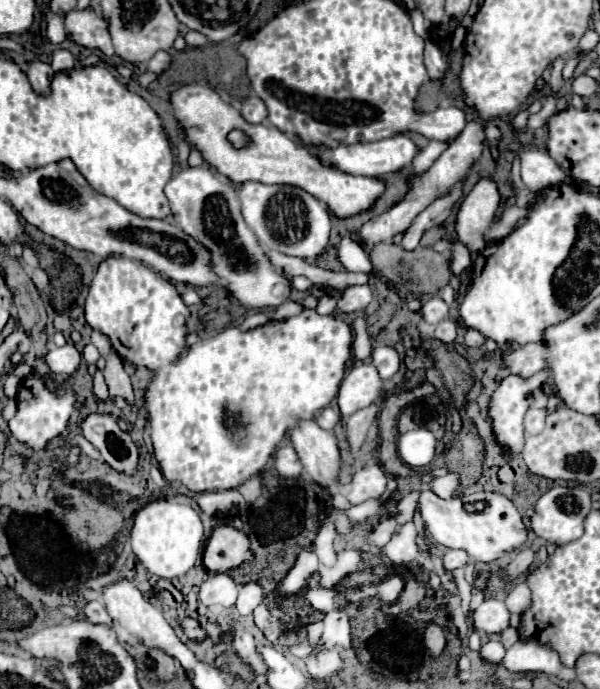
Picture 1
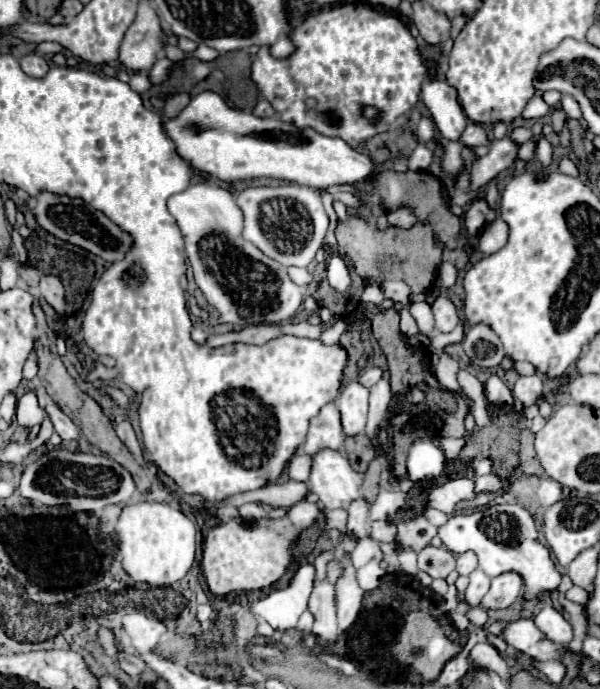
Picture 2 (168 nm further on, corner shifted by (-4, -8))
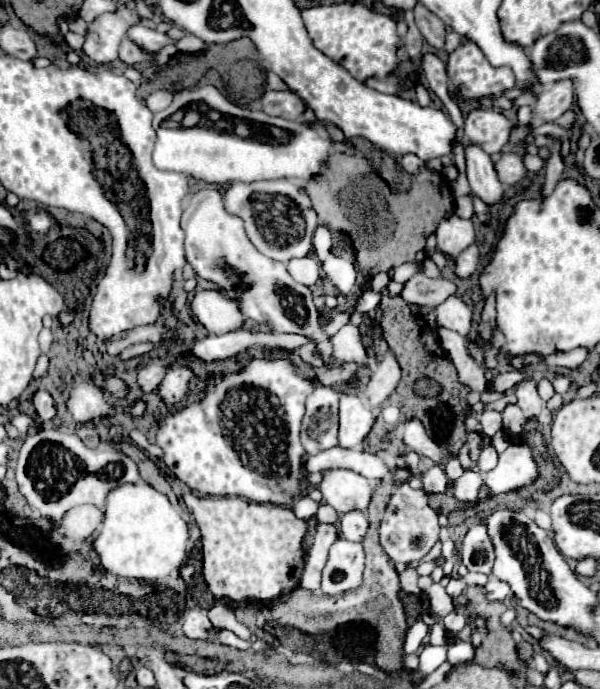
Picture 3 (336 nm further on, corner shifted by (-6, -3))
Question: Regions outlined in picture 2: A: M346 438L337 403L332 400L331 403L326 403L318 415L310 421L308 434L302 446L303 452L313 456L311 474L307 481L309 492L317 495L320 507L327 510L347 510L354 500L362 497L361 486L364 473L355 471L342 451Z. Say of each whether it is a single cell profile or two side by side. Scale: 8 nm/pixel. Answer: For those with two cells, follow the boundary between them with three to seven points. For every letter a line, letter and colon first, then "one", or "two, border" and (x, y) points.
A: two, border (341, 450), (324, 447), (313, 456)

